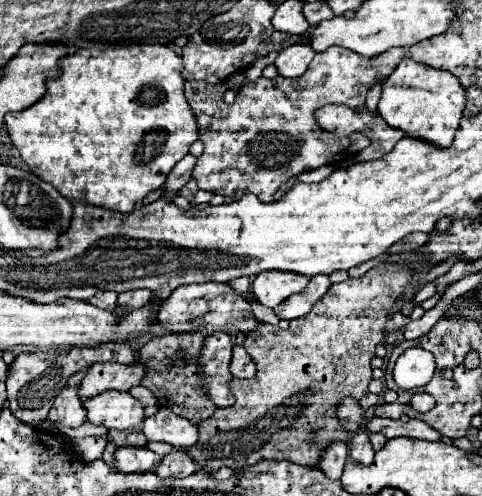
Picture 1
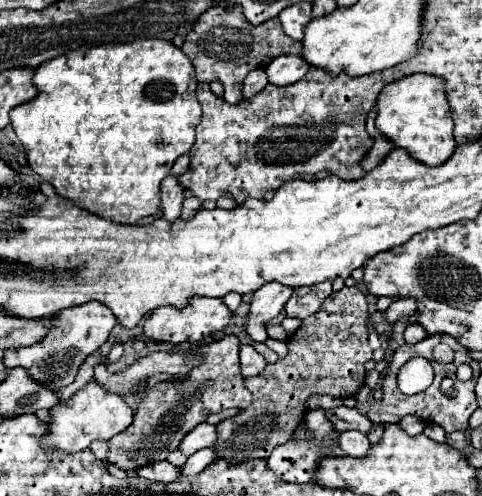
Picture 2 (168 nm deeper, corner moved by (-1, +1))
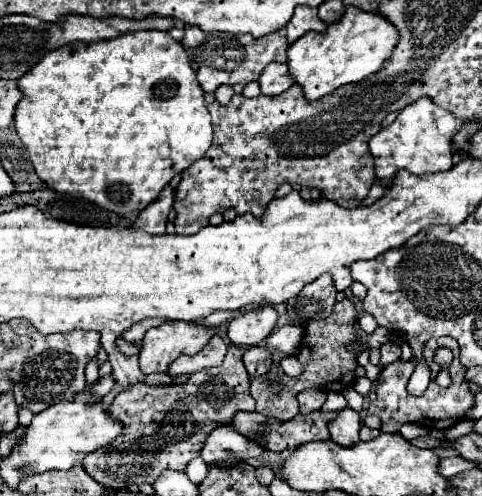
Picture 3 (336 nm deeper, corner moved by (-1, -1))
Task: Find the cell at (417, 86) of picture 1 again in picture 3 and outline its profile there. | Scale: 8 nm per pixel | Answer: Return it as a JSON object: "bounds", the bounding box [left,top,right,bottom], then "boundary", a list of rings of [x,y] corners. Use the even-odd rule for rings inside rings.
{"bounds":[368,98,458,188],"boundary":[[[420,98],[418,102],[400,110],[398,118],[390,126],[382,128],[368,144],[370,154],[374,158],[376,178],[380,180],[380,184],[388,188],[398,170],[408,170],[412,174],[450,170],[452,168],[450,140],[458,132],[456,124],[458,118],[438,108],[434,102],[430,102],[430,98]]]}

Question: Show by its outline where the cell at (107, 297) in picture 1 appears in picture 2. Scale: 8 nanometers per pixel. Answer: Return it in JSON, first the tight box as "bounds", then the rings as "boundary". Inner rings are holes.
{"bounds":[4,300,116,390],"boundary":[[[90,300],[86,304],[58,312],[54,316],[54,324],[50,324],[48,320],[44,320],[44,324],[50,328],[48,334],[44,336],[44,340],[34,346],[28,346],[28,348],[6,350],[4,364],[6,364],[6,368],[22,366],[40,384],[46,384],[52,390],[60,390],[74,382],[76,372],[78,372],[80,364],[86,360],[86,356],[92,354],[94,350],[98,350],[108,340],[110,330],[116,324],[116,316],[110,312],[110,308],[106,304]]]}

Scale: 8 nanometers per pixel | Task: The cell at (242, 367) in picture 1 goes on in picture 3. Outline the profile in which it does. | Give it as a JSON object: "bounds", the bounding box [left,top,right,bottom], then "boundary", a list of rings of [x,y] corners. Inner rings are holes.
{"bounds":[244,344,272,378],"boundary":[[[258,344],[258,346],[252,346],[250,350],[246,350],[244,352],[244,366],[252,378],[266,374],[272,366],[272,354],[270,354],[268,346]]]}

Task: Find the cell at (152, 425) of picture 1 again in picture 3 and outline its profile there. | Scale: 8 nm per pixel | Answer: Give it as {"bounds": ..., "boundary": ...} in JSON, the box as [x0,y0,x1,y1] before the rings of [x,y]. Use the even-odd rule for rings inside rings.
{"bounds":[200,426,264,464],"boundary":[[[220,426],[206,440],[206,446],[202,448],[200,458],[206,464],[214,464],[214,462],[230,458],[232,454],[236,454],[236,458],[240,458],[240,460],[250,460],[250,458],[258,458],[262,452],[264,452],[262,446],[248,440],[238,430],[234,430],[230,426]]]}

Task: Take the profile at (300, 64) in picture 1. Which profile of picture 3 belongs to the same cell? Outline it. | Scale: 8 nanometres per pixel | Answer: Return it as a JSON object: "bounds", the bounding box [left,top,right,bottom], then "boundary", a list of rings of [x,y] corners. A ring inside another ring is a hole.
{"bounds":[258,64,292,96],"boundary":[[[286,64],[266,66],[266,70],[258,78],[258,84],[260,84],[260,92],[266,96],[278,96],[278,94],[286,92],[292,86]]]}

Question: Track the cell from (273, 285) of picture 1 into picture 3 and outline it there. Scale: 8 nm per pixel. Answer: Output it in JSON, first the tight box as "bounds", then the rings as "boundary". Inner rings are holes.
{"bounds":[228,306,278,348],"boundary":[[[262,306],[234,318],[228,326],[228,338],[234,346],[250,348],[264,342],[276,328],[278,314],[272,306]]]}

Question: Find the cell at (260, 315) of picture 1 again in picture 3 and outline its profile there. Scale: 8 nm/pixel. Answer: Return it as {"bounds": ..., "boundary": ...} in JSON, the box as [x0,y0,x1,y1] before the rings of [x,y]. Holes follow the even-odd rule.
{"bounds":[282,356,302,376],"boundary":[[[286,356],[286,358],[282,358],[282,370],[288,374],[288,376],[298,376],[298,374],[302,374],[302,364],[298,362],[298,358],[294,358],[294,356]]]}

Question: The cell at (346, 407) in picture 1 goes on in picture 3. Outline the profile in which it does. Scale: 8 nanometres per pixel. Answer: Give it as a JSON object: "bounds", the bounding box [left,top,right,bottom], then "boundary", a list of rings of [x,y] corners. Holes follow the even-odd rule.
{"bounds":[296,388,326,414],"boundary":[[[310,388],[310,390],[300,392],[300,394],[296,396],[296,400],[298,400],[298,404],[300,404],[300,412],[302,412],[302,414],[310,414],[310,412],[322,408],[322,404],[324,404],[324,400],[326,400],[326,394],[324,394],[322,390]]]}

